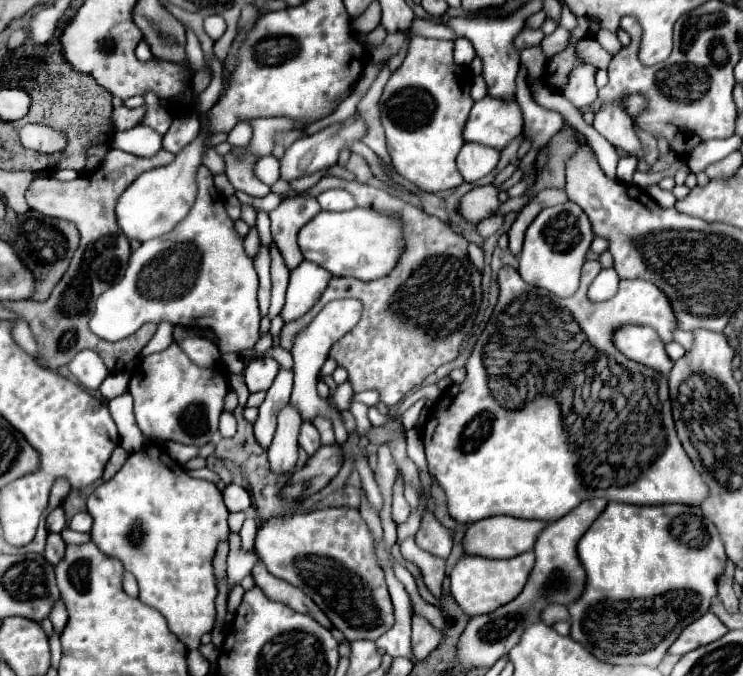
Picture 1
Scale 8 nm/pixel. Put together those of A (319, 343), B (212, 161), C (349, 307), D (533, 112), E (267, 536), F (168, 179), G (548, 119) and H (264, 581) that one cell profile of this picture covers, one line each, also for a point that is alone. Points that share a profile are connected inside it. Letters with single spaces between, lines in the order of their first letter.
A C
B
D G
E
F
H

